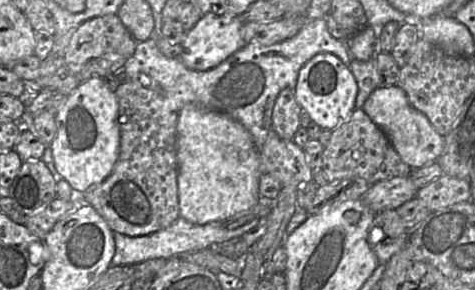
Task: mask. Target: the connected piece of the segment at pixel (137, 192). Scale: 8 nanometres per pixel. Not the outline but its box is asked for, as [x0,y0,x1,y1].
[83,81,179,236]

